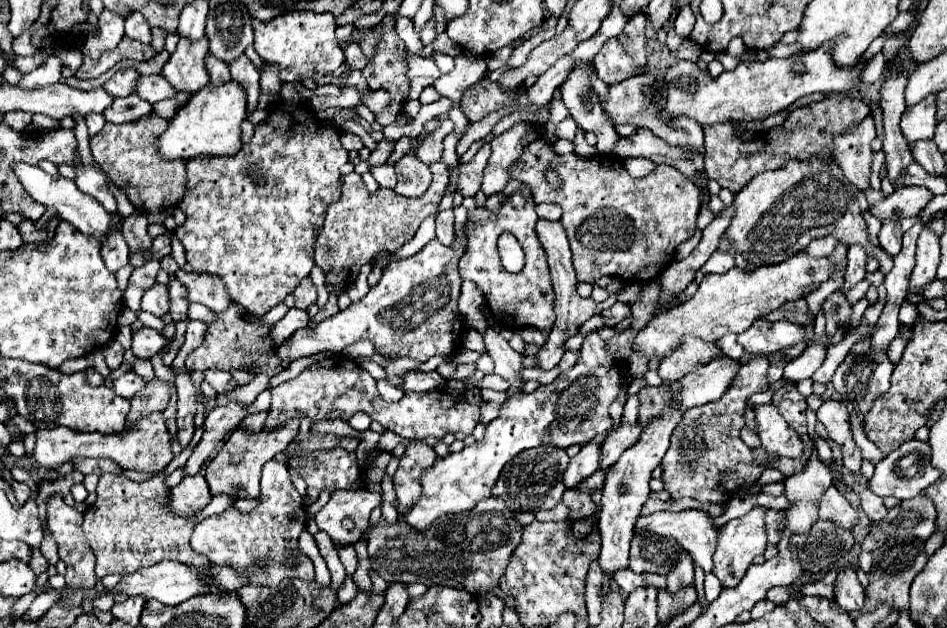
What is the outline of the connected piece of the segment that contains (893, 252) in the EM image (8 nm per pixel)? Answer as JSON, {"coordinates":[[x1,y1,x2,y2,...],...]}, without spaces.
{"coordinates":[[887,220,887,224,881,226,879,232,879,246,889,254,889,256,897,256,901,252,901,238,903,238,903,230,899,226,897,220]]}

